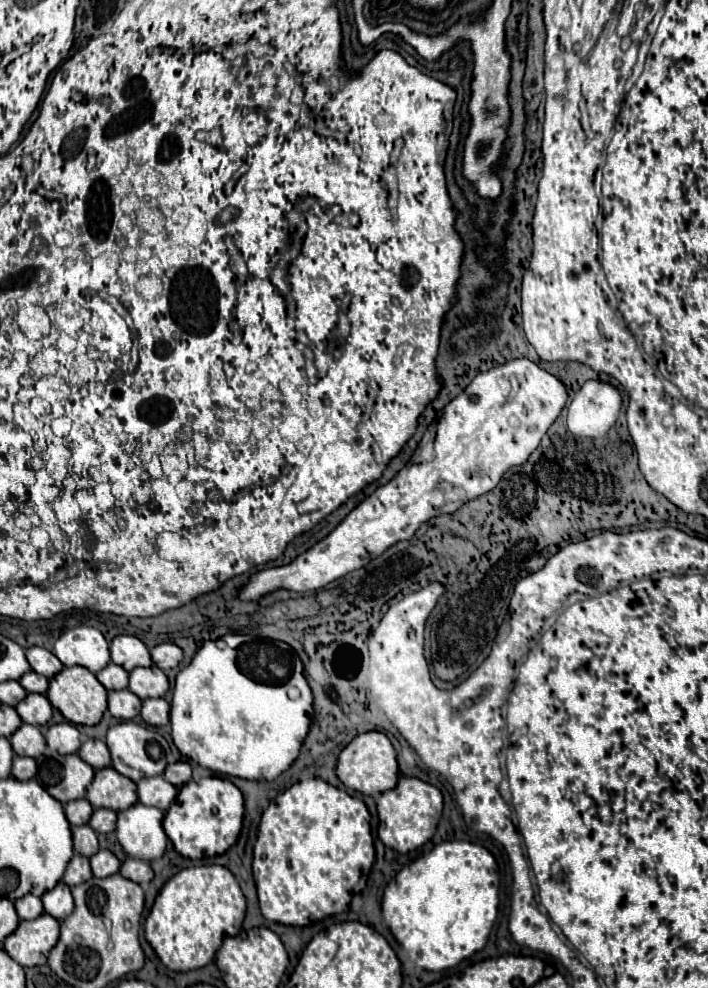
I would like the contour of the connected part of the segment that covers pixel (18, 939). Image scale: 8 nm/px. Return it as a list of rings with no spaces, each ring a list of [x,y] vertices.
[[[42,915],[34,921],[20,921],[18,929],[6,937],[4,949],[22,967],[36,967],[48,961],[50,949],[58,941],[58,921],[50,915]]]

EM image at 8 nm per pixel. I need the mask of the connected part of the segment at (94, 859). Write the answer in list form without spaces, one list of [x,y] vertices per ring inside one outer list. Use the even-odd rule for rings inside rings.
[[[98,851],[90,857],[90,867],[94,877],[108,877],[110,873],[116,873],[120,869],[120,861],[110,851]]]

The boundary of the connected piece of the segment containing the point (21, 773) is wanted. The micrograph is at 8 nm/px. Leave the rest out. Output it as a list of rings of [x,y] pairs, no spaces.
[[[14,757],[12,777],[18,781],[28,781],[36,775],[36,763],[30,757]]]

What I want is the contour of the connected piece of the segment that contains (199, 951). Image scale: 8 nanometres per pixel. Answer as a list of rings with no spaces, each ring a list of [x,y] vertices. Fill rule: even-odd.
[[[222,865],[188,867],[166,881],[144,923],[144,933],[160,961],[172,971],[208,965],[226,937],[234,937],[244,921],[246,898],[234,875]]]

